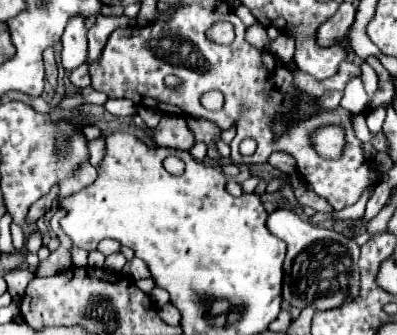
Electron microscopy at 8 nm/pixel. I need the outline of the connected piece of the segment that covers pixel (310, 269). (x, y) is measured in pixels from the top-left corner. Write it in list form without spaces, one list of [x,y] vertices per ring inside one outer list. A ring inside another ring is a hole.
[[[276,209],[268,215],[266,227],[272,235],[280,237],[288,245],[284,259],[284,301],[296,309],[316,307],[316,309],[334,309],[344,301],[358,295],[358,253],[360,247],[346,235],[310,225],[302,221],[290,209]]]

